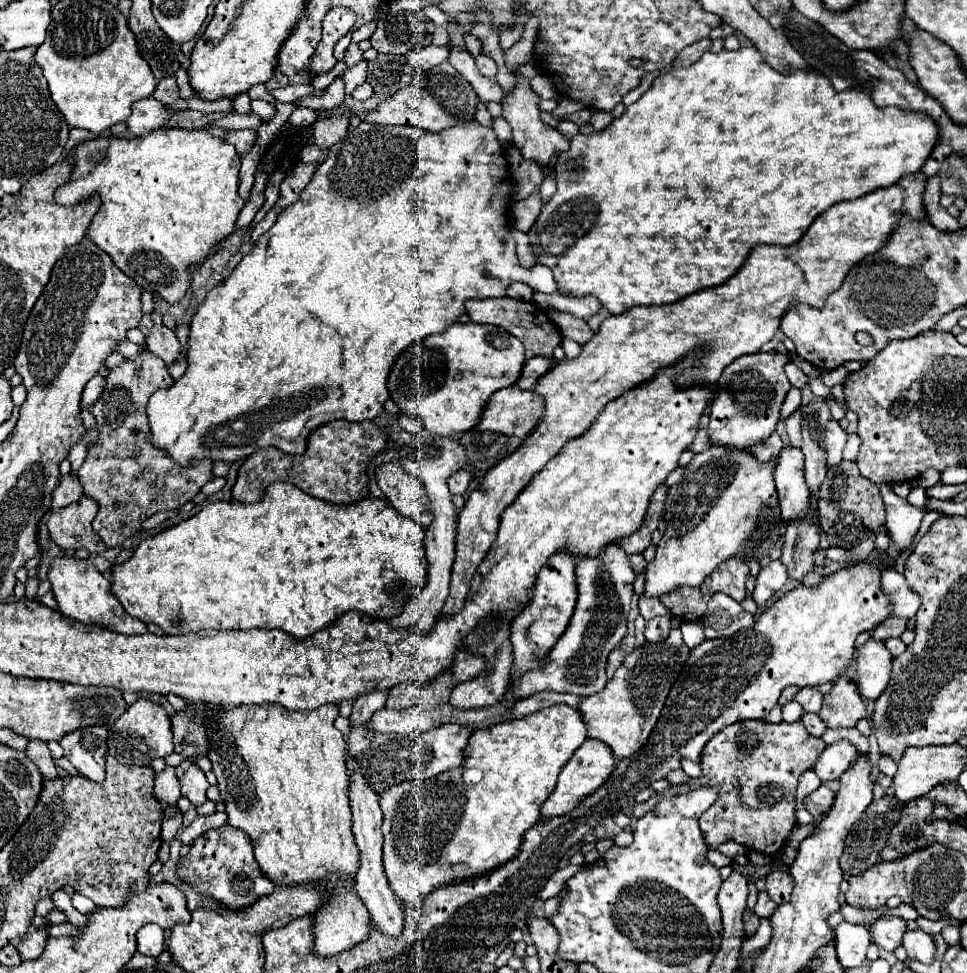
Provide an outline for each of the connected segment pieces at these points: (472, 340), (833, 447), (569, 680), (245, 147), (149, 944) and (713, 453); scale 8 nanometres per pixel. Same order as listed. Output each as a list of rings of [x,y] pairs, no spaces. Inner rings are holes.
[[[456,321],[444,333],[430,335],[410,345],[406,351],[398,355],[388,375],[388,391],[394,403],[398,405],[400,413],[420,418],[424,427],[434,435],[450,437],[454,433],[464,433],[472,429],[478,423],[488,397],[498,389],[514,385],[516,379],[520,377],[522,367],[524,367],[524,345],[506,329],[486,323]]]
[[[830,419],[826,423],[826,451],[828,451],[826,463],[828,463],[828,467],[838,465],[842,461],[842,451],[844,451],[846,439],[848,439],[848,431],[842,429],[842,425],[836,419]]]
[[[610,543],[598,555],[584,557],[582,561],[578,561],[578,603],[568,629],[558,639],[554,649],[542,659],[542,665],[518,677],[518,681],[512,683],[512,687],[506,691],[500,703],[514,703],[518,699],[532,697],[534,693],[544,689],[556,693],[574,693],[580,697],[602,691],[608,681],[604,671],[608,653],[626,635],[626,619],[630,613],[634,579],[636,573],[630,565],[630,559],[618,543]]]
[[[244,129],[244,131],[228,131],[222,139],[236,147],[238,157],[244,157],[256,145],[256,137],[258,137],[258,131]]]
[[[144,925],[138,931],[138,953],[158,957],[164,951],[164,931],[158,925]]]
[[[712,445],[710,449],[698,453],[688,465],[686,465],[686,473],[682,477],[680,483],[672,485],[670,491],[668,491],[668,501],[666,501],[666,523],[668,523],[668,529],[662,537],[662,541],[658,543],[656,547],[656,557],[654,561],[646,567],[646,591],[644,595],[646,597],[662,597],[670,591],[674,591],[676,587],[698,587],[706,575],[710,575],[720,563],[728,561],[730,557],[742,557],[744,561],[750,563],[750,559],[762,559],[764,555],[770,553],[770,549],[774,547],[774,543],[782,537],[782,515],[780,515],[780,509],[778,509],[778,493],[776,493],[776,485],[774,485],[774,479],[772,479],[772,471],[774,471],[774,463],[776,461],[770,461],[770,463],[760,463],[754,459],[752,453],[746,453],[746,451],[736,451],[736,449],[726,449],[726,447],[720,447],[720,445]]]

